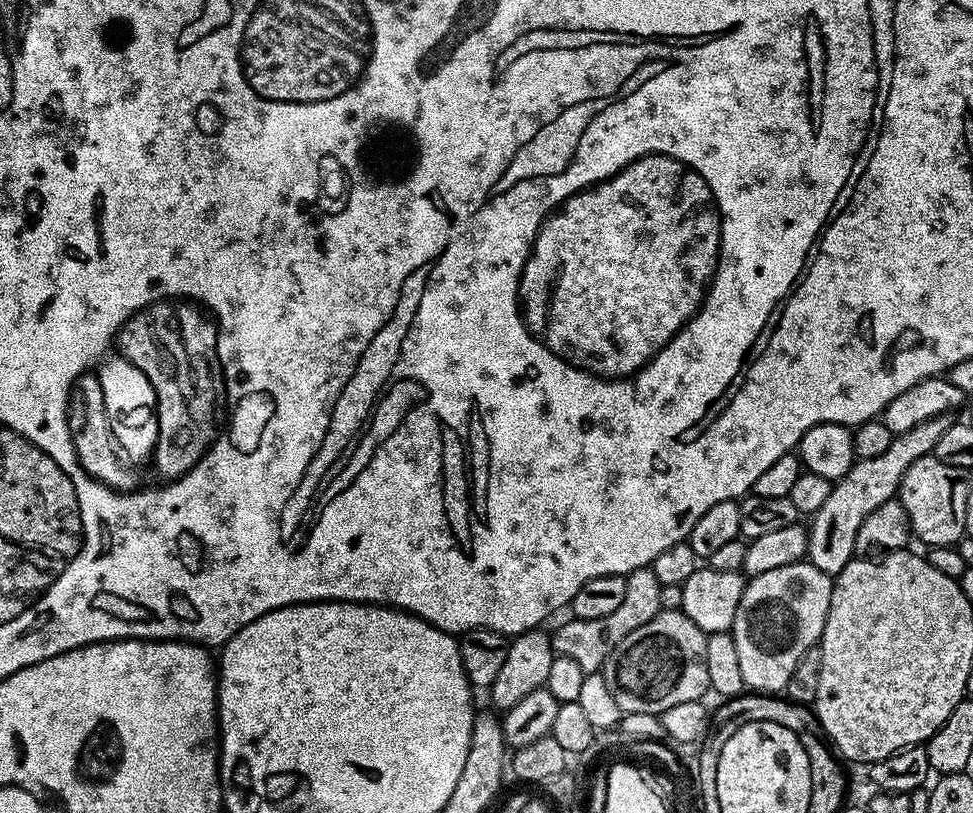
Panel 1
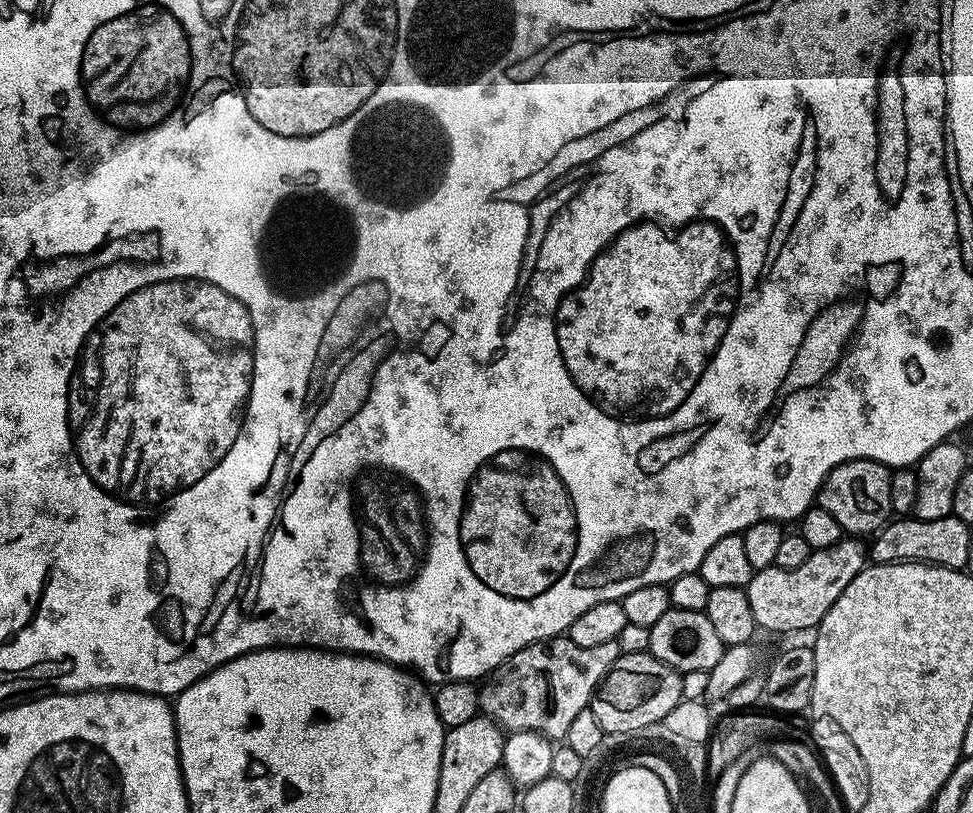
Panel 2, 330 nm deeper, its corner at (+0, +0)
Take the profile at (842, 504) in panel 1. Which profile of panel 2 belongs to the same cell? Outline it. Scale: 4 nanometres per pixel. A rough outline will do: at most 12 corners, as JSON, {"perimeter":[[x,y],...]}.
{"perimeter":[[841,538],[794,570],[753,571],[757,629],[819,629],[866,566],[866,544]]}

